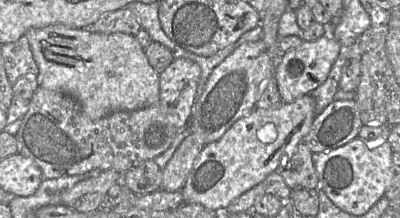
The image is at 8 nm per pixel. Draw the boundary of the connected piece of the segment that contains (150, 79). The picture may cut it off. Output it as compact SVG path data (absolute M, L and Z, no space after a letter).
M63 24L29 29L25 34L38 66L41 87L63 92L79 102L90 119L99 119L116 111L134 111L159 105L159 74L149 64L138 40L129 34L102 34Z

